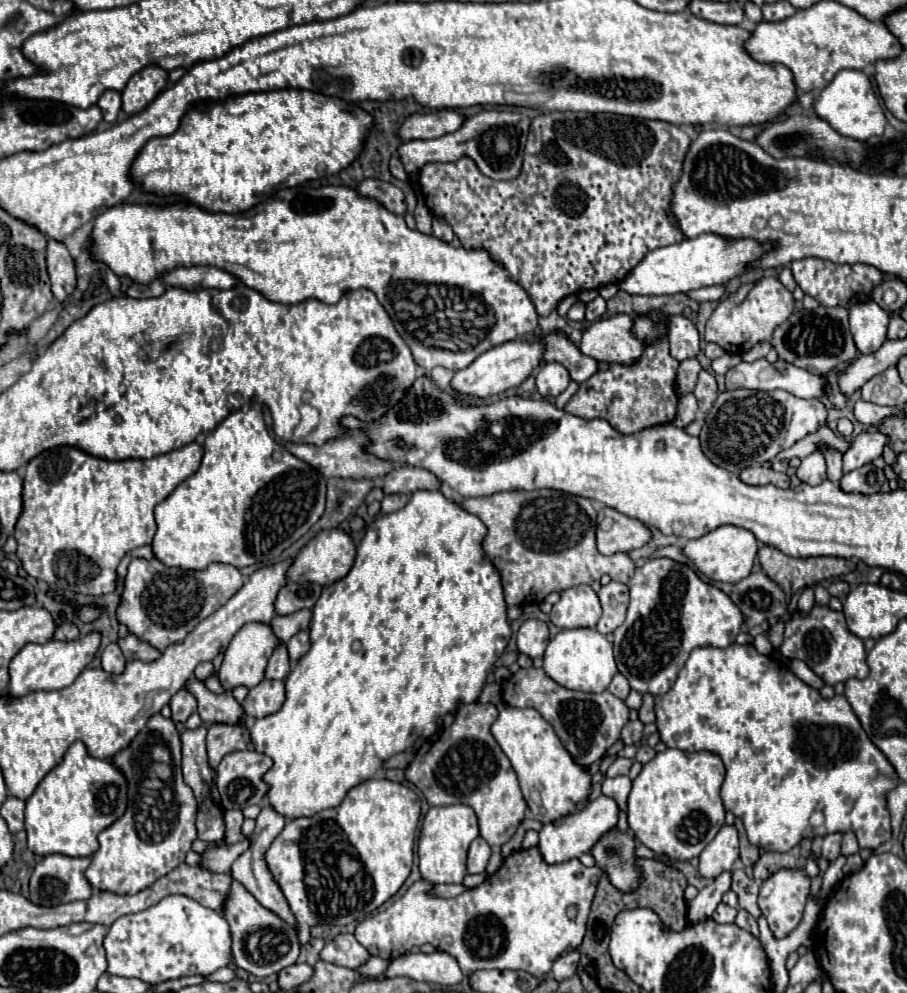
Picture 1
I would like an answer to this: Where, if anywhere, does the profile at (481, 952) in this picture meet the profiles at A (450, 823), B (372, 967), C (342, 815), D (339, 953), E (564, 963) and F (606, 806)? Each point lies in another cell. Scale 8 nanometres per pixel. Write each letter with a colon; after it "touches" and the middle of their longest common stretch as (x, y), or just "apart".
A: touches (427, 880)
B: touches (381, 957)
C: touches (368, 915)
D: touches (362, 944)
E: touches (559, 956)
F: touches (552, 864)

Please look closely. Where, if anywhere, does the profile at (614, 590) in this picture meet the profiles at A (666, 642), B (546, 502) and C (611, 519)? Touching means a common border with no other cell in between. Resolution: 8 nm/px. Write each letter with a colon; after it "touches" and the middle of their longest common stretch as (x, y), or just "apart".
A: touches (626, 610)
B: touches (618, 581)
C: apart

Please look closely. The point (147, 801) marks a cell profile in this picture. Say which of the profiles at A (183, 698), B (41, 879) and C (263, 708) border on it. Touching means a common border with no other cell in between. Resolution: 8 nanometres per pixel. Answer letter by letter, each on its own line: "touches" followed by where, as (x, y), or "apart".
A: touches (171, 719)
B: touches (87, 878)
C: apart

